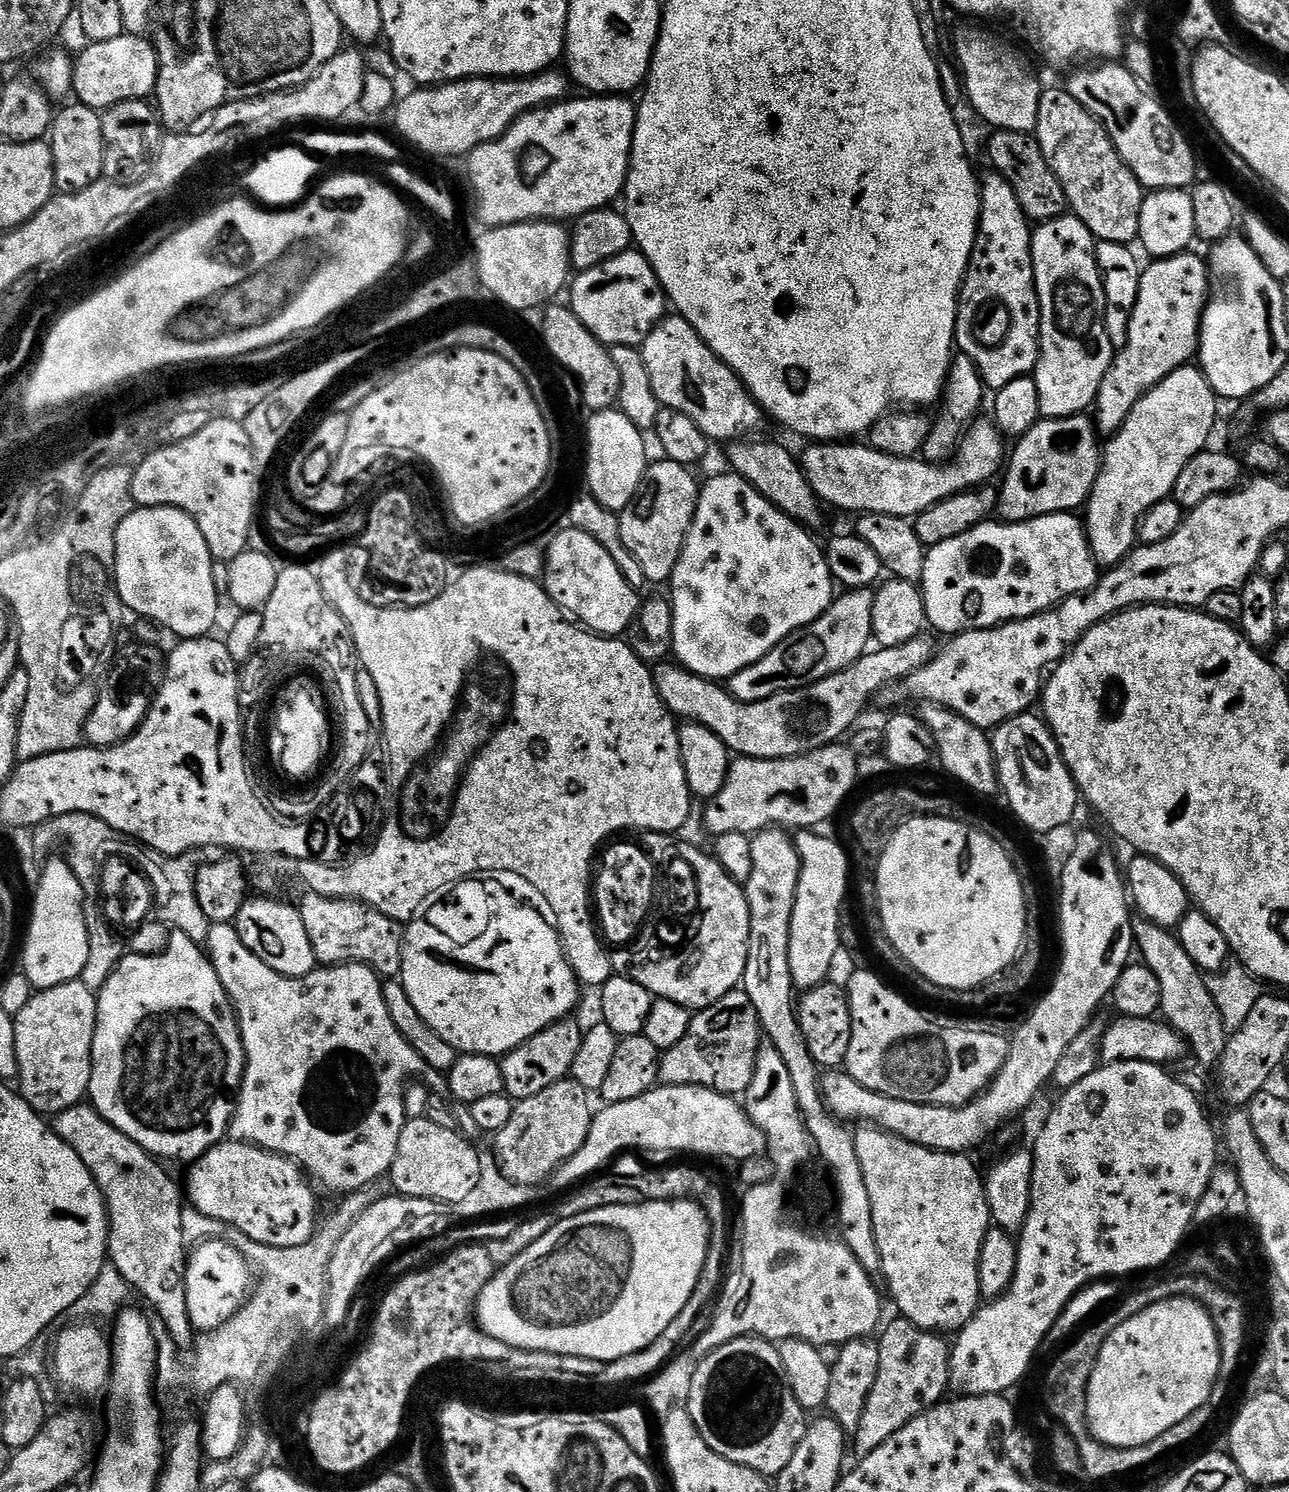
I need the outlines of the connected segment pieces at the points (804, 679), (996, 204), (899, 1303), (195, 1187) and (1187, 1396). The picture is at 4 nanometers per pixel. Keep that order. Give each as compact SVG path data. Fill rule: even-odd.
M853 588L840 595L833 599L817 620L778 642L778 646L774 646L770 654L746 666L746 670L738 670L738 674L728 677L726 687L735 700L747 704L762 702L786 690L805 688L824 680L830 674L840 672L869 651L875 591L872 588Z
M995 170L979 177L980 225L976 231L976 248L968 263L968 273L960 288L960 305L956 311L955 347L978 366L984 387L995 390L1014 382L1014 378L1032 376L1040 357L1040 303L1032 265L1032 234L1028 216L1014 194L1014 186Z
M875 1126L857 1127L854 1135L858 1150L858 1162L862 1166L862 1174L866 1178L866 1190L870 1194L870 1202L874 1210L874 1238L878 1238L878 1254L882 1258L882 1280L888 1283L888 1292L892 1295L897 1310L900 1311L897 1313L903 1319L914 1322L914 1326L924 1328L928 1332L937 1334L959 1333L961 1328L965 1328L971 1322L972 1315L982 1304L980 1287L978 1286L978 1262L980 1261L982 1242L992 1224L988 1196L984 1192L985 1177L968 1161L967 1155L959 1152L926 1150L922 1146L914 1146L914 1142L906 1142L902 1138L893 1136L891 1132L881 1131Z
M229 1139L227 1142L215 1144L204 1157L195 1161L189 1168L192 1169L188 1172L187 1199L189 1196L192 1199L189 1201L192 1201L200 1212L228 1225L229 1229L246 1234L246 1238L262 1246L293 1248L310 1242L316 1235L316 1192L311 1188L313 1185L309 1177L287 1156Z
M1181 1294L1179 1296L1169 1296L1168 1299L1162 1302L1150 1305L1146 1310L1142 1310L1142 1314L1122 1322L1122 1326L1118 1326L1118 1330L1114 1330L1114 1334L1110 1334L1110 1338L1106 1338L1106 1342L1098 1354L1096 1365L1090 1374L1088 1401L1086 1402L1090 1435L1098 1442L1105 1444L1107 1448L1133 1448L1134 1446L1146 1446L1150 1442L1154 1442L1154 1438L1166 1434L1166 1430L1170 1430L1170 1426L1178 1426L1178 1422L1182 1422L1182 1418L1190 1418L1190 1414L1194 1414L1199 1408L1205 1407L1211 1401L1212 1387L1220 1373L1220 1360L1220 1343L1218 1342L1216 1327L1212 1321L1212 1315L1199 1300Z

